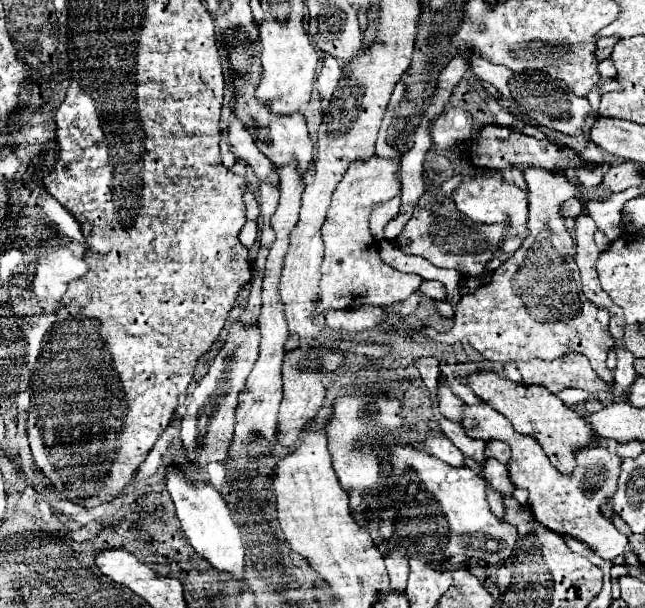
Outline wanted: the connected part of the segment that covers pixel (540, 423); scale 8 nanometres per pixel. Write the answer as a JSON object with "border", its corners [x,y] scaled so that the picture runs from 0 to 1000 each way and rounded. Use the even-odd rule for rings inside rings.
{"border":[[[743,610],[727,623],[727,637],[740,653],[746,653],[767,676],[783,683],[798,709],[829,715],[836,722],[839,735],[845,738],[851,758],[873,781],[885,781],[891,775],[895,738],[922,732],[932,725],[932,722],[926,722],[926,715],[919,715],[919,709],[913,709],[913,696],[907,696],[907,689],[901,683],[895,683],[888,673],[876,669],[857,646],[851,646],[839,633],[795,630],[783,620],[761,613],[761,610]]]}

